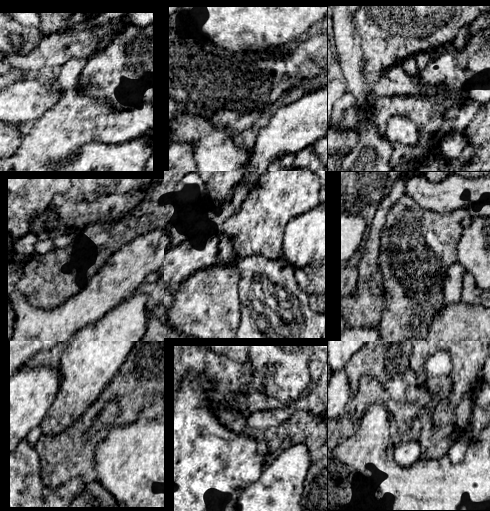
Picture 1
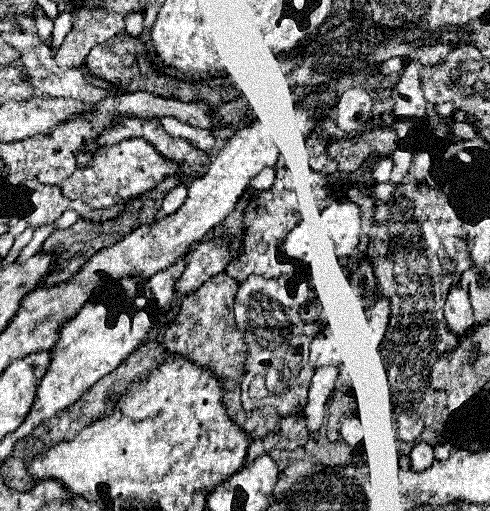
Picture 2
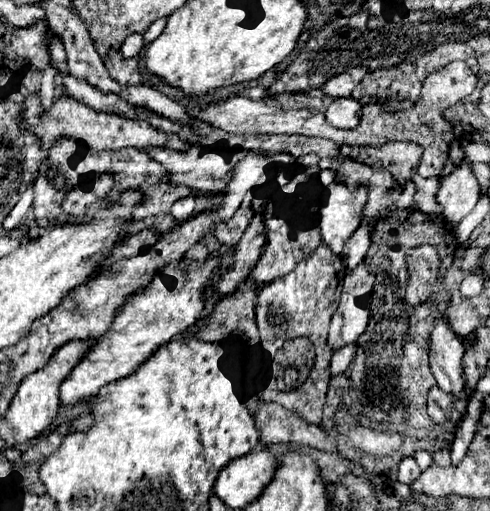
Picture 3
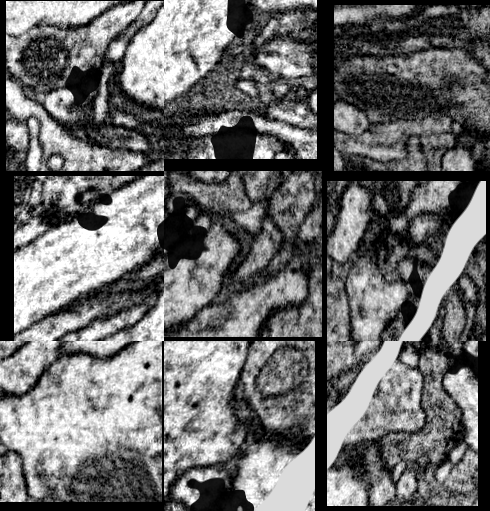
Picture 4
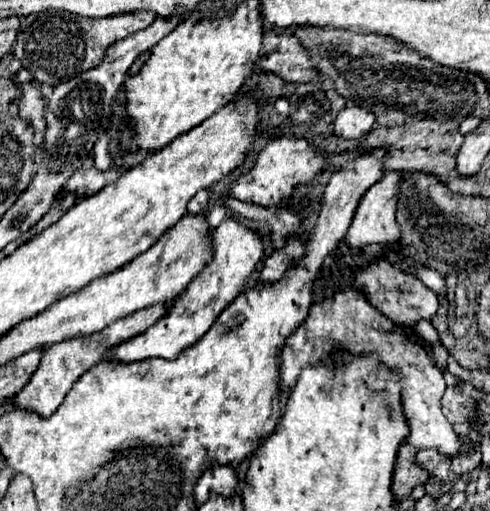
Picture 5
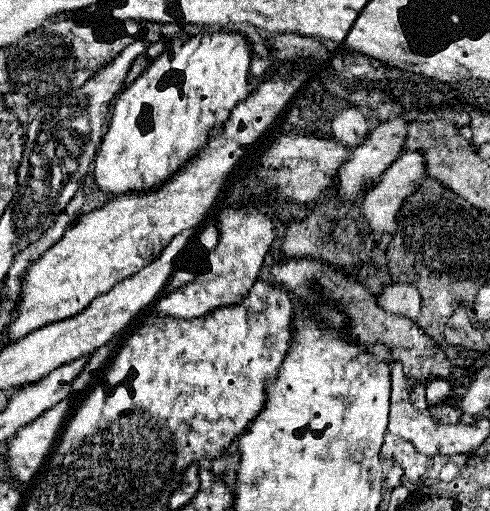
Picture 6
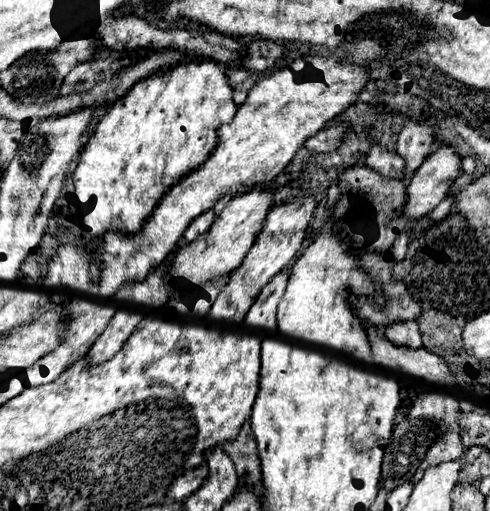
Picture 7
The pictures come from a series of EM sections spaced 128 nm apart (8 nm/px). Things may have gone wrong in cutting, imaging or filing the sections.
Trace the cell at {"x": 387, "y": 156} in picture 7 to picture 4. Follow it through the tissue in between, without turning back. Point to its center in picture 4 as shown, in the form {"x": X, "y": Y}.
{"x": 345, "y": 118}

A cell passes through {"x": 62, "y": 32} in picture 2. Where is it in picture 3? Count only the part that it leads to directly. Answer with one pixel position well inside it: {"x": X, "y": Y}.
{"x": 48, "y": 87}

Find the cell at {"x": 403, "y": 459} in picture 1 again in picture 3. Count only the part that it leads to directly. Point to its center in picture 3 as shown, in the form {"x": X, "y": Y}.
{"x": 409, "y": 471}

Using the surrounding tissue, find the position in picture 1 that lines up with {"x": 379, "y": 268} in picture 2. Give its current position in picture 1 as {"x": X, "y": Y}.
{"x": 380, "y": 269}

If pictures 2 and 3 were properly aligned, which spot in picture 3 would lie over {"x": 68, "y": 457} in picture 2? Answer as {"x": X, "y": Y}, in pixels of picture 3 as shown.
{"x": 88, "y": 459}

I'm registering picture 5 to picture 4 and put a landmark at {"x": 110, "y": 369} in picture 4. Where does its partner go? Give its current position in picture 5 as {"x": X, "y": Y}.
{"x": 124, "y": 388}

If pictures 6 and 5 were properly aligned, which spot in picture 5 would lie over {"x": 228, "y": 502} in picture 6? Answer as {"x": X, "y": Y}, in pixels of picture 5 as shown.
{"x": 242, "y": 508}

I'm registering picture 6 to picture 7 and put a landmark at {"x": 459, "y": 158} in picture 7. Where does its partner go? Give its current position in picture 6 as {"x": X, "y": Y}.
{"x": 457, "y": 138}

